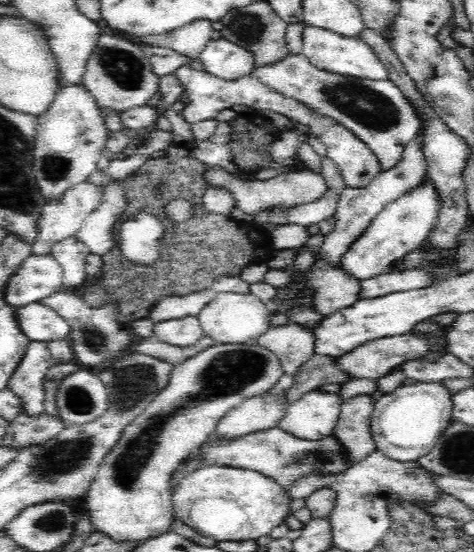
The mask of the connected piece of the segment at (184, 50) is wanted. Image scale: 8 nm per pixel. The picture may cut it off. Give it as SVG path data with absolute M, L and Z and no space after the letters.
M101 19L97 22L100 35L112 34L116 38L131 41L136 45L154 46L166 48L178 52L181 56L186 56L192 60L202 57L212 40L214 30L212 24L206 21L196 21L188 24L182 29L178 28L167 34L148 34L148 36L135 36L128 32L113 30L106 21Z

